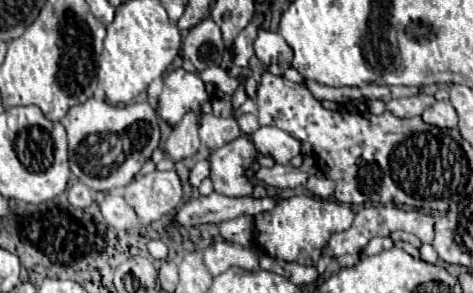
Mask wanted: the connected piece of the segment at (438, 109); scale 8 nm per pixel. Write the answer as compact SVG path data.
M435 101L431 107L427 107L421 115L421 119L429 125L441 127L441 129L453 129L457 127L457 113L449 101Z

